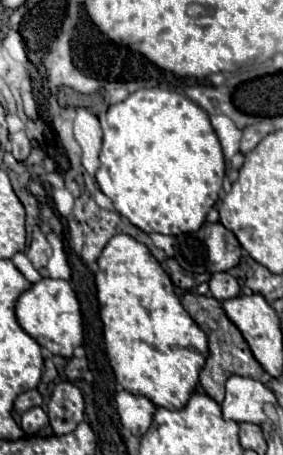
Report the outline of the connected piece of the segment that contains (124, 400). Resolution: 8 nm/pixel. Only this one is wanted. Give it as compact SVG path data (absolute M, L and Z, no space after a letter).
M119 391L115 395L115 403L123 427L129 429L133 435L143 437L153 421L155 405L147 397L133 395L129 391Z

